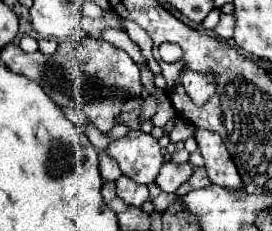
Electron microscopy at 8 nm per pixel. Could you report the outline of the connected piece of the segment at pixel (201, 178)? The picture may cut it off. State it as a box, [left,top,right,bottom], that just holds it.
[177,167,211,195]

